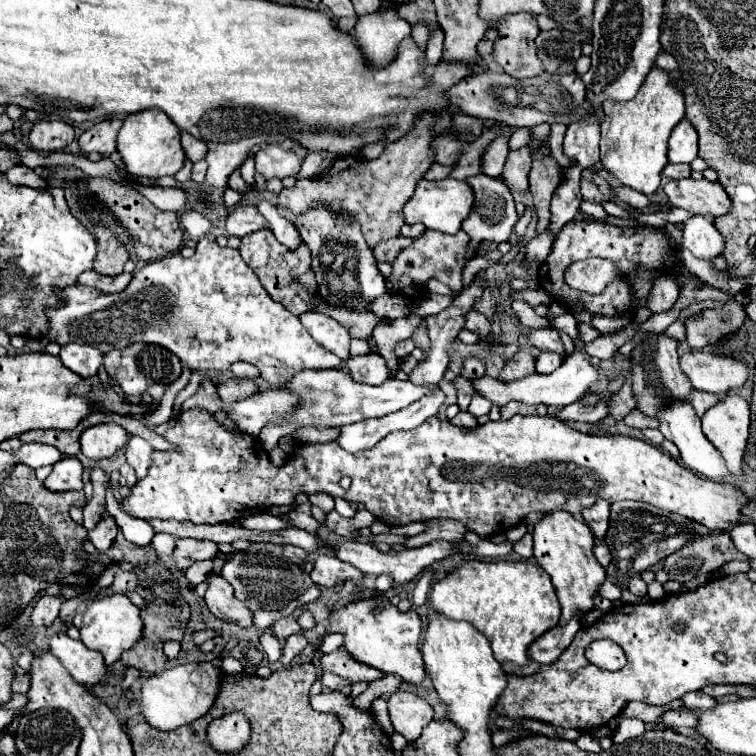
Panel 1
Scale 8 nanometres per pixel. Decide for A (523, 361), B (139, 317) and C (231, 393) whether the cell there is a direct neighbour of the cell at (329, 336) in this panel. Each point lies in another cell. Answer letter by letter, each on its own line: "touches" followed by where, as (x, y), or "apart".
A: apart
B: touches (316, 341)
C: apart

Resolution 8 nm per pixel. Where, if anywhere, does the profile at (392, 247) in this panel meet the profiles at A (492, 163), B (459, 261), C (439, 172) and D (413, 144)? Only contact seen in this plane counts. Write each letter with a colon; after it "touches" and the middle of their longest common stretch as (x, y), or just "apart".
A: apart
B: touches (400, 251)
C: apart
D: touches (386, 239)

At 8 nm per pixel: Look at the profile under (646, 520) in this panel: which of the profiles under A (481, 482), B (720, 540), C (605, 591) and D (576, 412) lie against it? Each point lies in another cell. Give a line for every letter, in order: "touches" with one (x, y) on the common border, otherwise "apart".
A: touches (666, 511)
B: touches (684, 545)
C: touches (613, 583)
D: apart

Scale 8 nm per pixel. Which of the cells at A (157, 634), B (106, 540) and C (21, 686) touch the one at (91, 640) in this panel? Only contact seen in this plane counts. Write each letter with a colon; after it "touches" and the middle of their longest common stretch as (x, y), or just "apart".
A: touches (141, 637)
B: apart
C: apart

